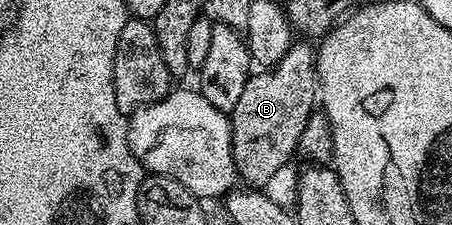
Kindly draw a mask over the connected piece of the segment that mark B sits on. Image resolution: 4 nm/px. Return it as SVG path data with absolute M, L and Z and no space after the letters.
M306 41L291 42L288 53L280 57L275 67L268 67L251 74L244 85L244 93L240 93L240 101L236 101L236 109L229 112L234 167L238 170L238 179L246 182L243 184L247 188L265 188L267 186L265 183L293 157L294 151L296 155L299 150L300 133L304 133L304 125L308 125L311 113L316 110L316 92L319 90L316 51L309 45L311 46Z

